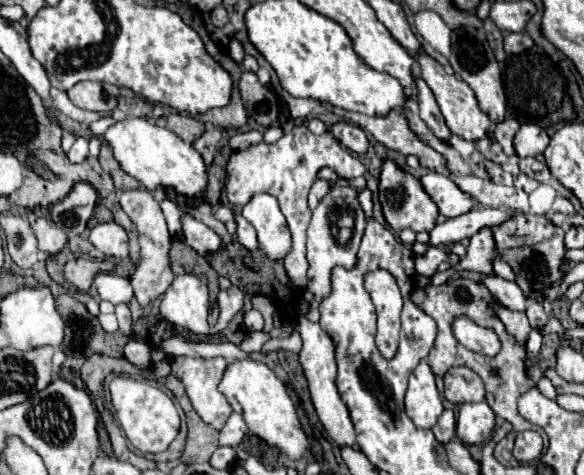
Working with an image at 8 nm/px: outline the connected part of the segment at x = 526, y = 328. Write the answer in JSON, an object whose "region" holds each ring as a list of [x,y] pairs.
{"region":[[[496,298],[492,300],[492,312],[496,312],[496,318],[502,320],[502,324],[508,328],[508,334],[520,344],[524,346],[528,342],[528,336],[530,336],[530,322],[526,318],[524,312],[512,312],[508,308],[504,308],[504,304],[500,304]]]}

